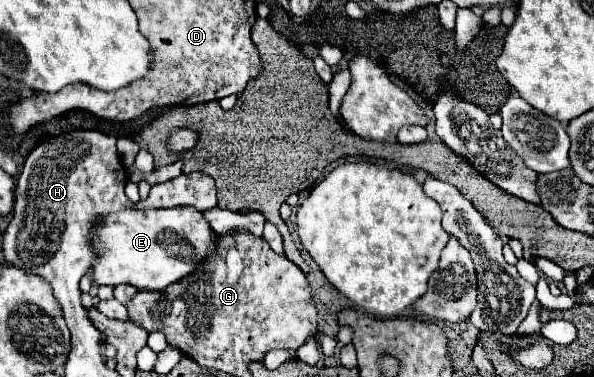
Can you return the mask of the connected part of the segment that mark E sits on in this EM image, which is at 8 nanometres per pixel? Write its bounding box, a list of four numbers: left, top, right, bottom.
[92,207,218,291]

